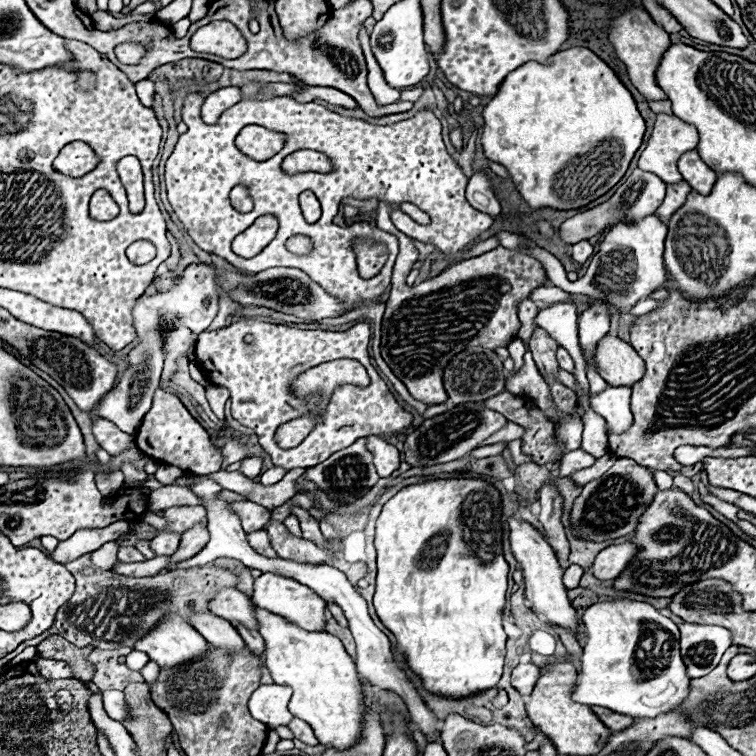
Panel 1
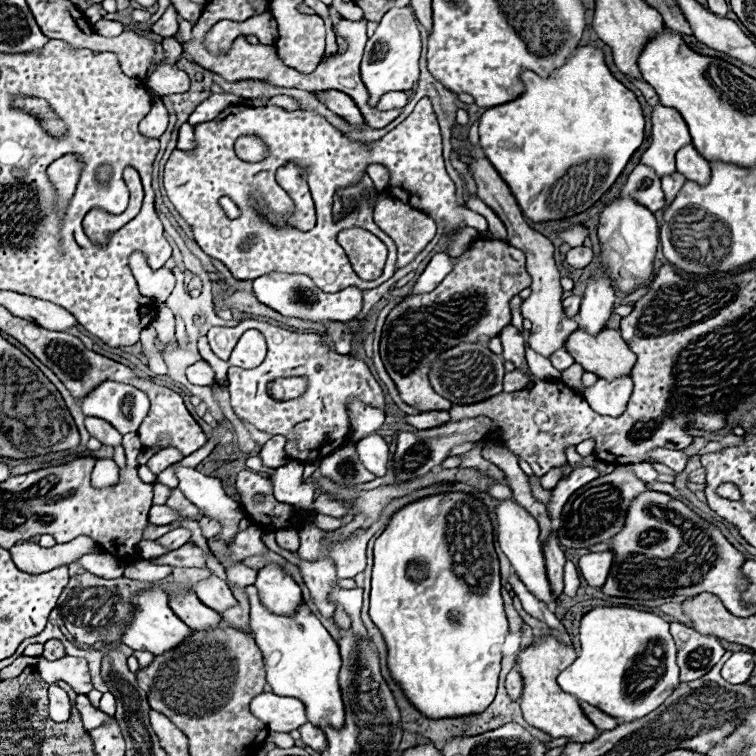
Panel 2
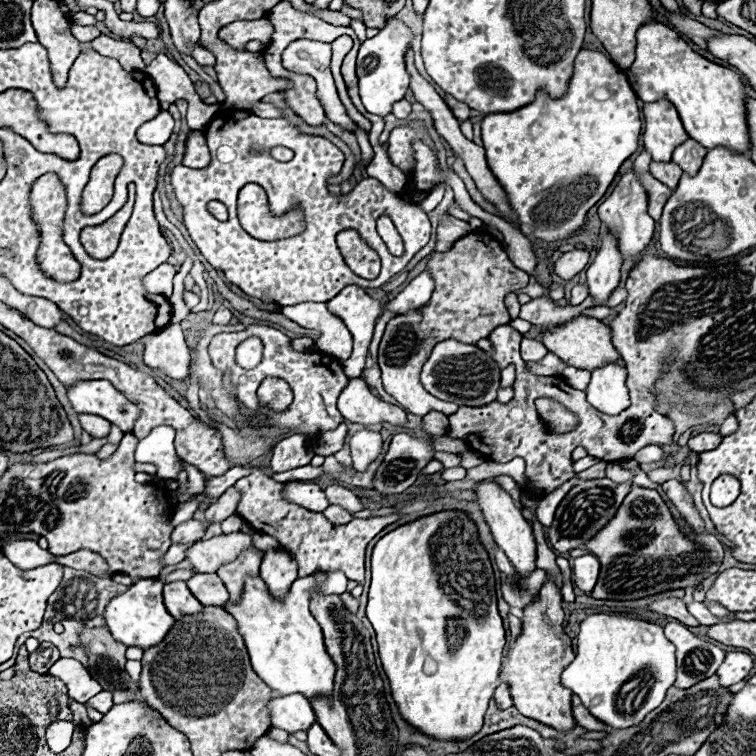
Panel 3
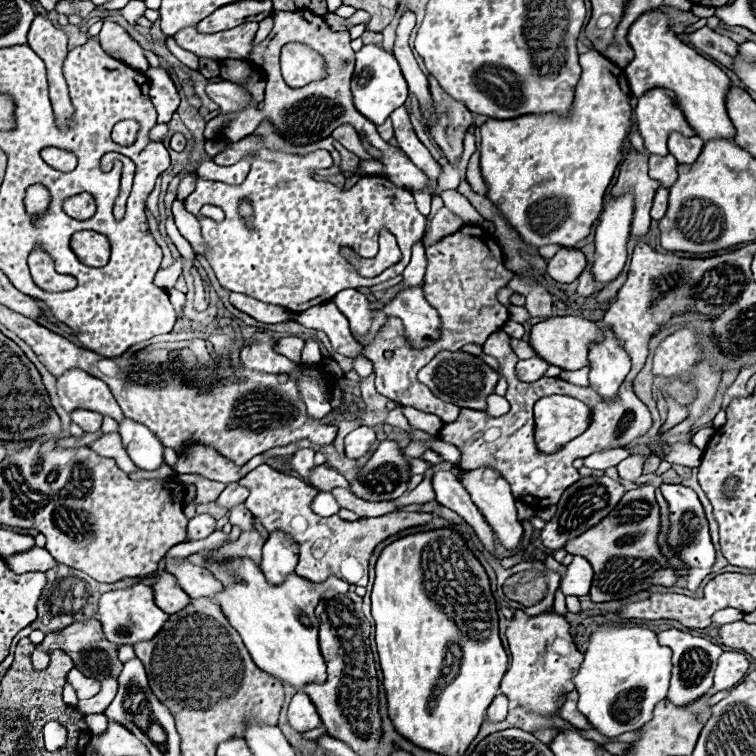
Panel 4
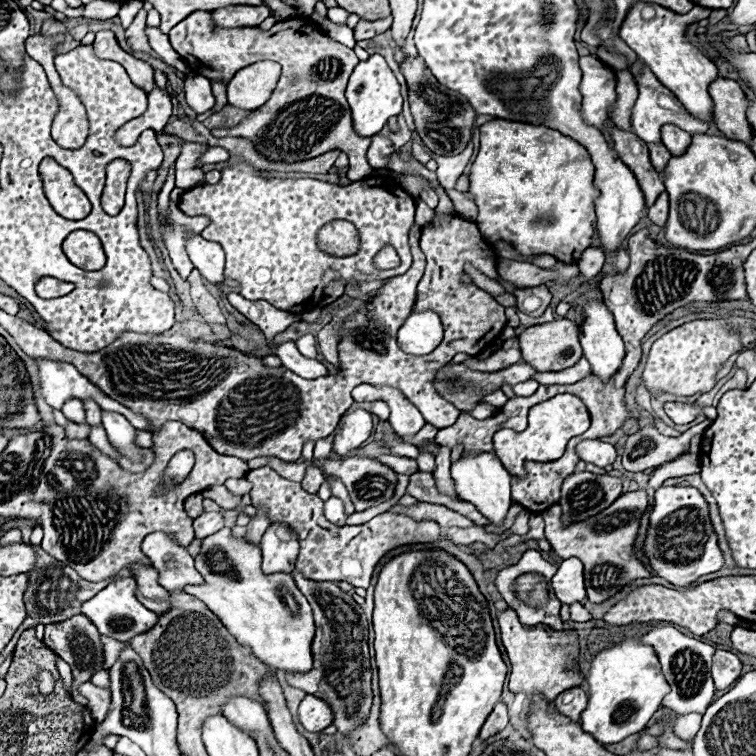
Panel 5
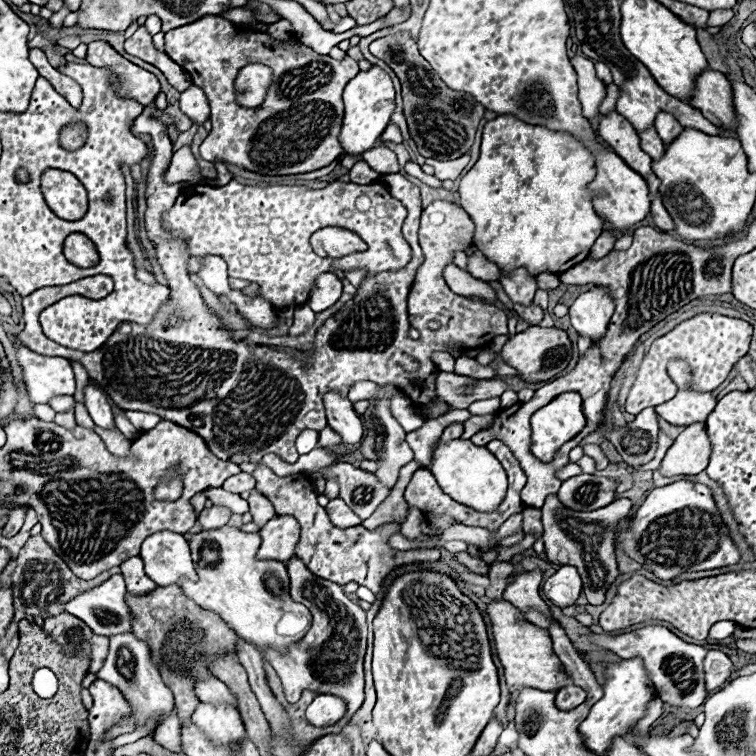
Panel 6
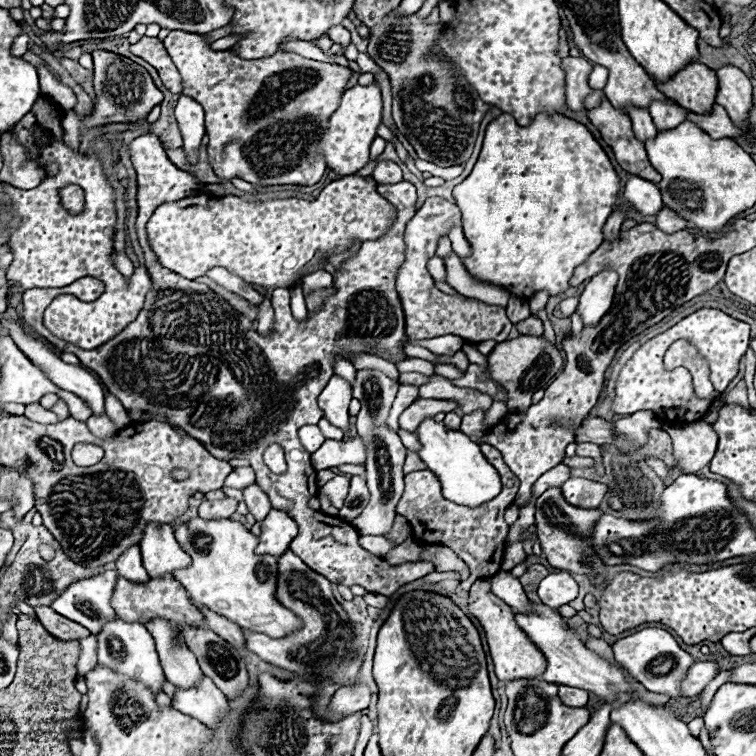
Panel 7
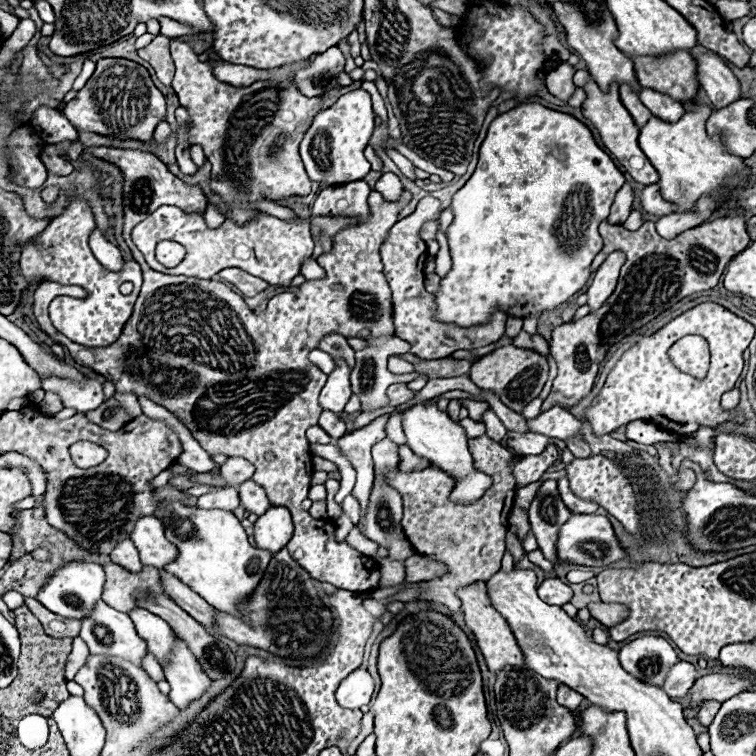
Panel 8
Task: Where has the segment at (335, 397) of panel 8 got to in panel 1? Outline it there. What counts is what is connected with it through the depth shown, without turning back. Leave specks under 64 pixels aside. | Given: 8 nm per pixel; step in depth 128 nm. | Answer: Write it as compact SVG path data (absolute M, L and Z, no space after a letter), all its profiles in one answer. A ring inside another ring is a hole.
M368 436L368 450L374 454L374 466L382 478L400 468L400 454L396 446L384 442L378 436Z

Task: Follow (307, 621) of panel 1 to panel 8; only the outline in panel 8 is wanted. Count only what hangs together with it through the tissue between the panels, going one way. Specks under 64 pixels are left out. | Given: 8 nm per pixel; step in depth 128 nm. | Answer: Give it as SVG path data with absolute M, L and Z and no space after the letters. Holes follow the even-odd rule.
M282 506L268 508L266 514L262 514L254 524L256 546L262 550L268 550L272 554L282 550L290 542L292 532L294 532L292 516Z

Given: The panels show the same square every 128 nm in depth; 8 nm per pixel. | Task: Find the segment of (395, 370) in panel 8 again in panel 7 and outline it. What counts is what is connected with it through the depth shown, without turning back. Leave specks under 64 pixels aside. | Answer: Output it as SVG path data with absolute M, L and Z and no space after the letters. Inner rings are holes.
M419 358L406 359L399 362L396 367L400 373L419 372L427 377L434 374L434 365L431 362Z

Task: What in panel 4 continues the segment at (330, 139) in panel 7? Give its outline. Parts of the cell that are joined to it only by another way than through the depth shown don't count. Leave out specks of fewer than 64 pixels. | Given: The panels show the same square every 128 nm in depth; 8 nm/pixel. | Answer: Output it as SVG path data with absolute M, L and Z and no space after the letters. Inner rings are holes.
M366 44L362 50L356 52L356 70L352 76L352 94L356 108L372 120L376 126L380 126L396 108L400 108L408 98L408 86L400 72L400 66L392 52L384 50L376 44Z

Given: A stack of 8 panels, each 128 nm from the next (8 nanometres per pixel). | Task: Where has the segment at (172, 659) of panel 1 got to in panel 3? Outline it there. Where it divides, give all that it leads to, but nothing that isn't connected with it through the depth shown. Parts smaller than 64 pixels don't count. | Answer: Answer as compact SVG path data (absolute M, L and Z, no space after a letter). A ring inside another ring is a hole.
M142 578L136 584L132 584L126 592L110 600L110 604L106 606L104 618L108 622L108 630L118 642L146 650L160 644L168 636L168 632L176 624L176 618L168 614L162 600L162 590L164 590L164 584L158 578Z

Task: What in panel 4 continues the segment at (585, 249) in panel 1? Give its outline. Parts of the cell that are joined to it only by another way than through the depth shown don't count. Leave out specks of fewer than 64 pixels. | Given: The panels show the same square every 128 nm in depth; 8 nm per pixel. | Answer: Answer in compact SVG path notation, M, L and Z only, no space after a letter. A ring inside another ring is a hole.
M562 248L554 258L548 260L548 276L558 284L574 282L586 268L586 258L576 248Z

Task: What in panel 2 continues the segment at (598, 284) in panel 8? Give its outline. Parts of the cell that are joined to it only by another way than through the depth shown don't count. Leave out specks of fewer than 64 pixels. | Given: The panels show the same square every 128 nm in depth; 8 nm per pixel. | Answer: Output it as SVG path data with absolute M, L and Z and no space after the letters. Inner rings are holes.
M624 376L614 382L598 380L594 386L586 388L584 398L594 412L602 416L618 418L624 414L630 394L632 394L632 378Z

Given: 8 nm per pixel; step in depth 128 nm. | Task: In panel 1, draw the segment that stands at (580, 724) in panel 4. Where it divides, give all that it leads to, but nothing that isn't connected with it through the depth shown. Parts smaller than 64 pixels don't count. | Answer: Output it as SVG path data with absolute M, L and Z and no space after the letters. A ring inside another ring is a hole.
M592 708L596 714L598 714L598 718L610 728L610 730L614 730L614 732L618 732L618 730L624 730L624 728L628 728L628 726L632 726L634 724L634 718L632 716L618 716L616 712L610 712L610 710L606 710L606 708Z

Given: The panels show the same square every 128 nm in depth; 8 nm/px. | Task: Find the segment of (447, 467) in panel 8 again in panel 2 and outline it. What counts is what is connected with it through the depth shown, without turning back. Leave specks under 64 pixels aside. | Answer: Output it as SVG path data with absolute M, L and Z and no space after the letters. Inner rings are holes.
M500 500L498 508L496 508L496 516L498 516L498 542L502 552L508 556L508 560L512 562L516 574L520 576L520 580L526 584L526 588L538 598L542 600L546 606L556 604L548 576L546 576L546 560L544 560L544 552L542 552L542 544L540 544L540 530L536 520L514 500Z

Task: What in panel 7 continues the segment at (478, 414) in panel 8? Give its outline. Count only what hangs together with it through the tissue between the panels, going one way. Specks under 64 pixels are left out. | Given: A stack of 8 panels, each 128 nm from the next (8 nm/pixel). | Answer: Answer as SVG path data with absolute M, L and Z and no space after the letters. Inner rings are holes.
M414 400L400 416L400 428L414 432L418 428L418 424L428 418L428 416L436 416L438 412L452 412L456 406L454 402L444 402L444 400Z

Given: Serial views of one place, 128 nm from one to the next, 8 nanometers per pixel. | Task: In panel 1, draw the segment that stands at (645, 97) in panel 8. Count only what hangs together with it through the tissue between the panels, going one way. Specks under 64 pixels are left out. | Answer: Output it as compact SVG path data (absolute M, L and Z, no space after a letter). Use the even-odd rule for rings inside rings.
M688 152L686 156L682 156L682 160L678 160L678 170L684 176L684 180L692 186L692 190L708 196L712 192L712 186L716 184L716 174L706 168L706 164L702 164L698 152Z

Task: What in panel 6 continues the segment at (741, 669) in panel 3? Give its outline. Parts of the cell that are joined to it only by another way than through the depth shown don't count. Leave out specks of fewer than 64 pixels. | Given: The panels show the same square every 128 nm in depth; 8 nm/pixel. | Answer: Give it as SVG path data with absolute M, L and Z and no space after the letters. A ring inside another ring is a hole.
M710 650L704 658L704 670L706 670L706 688L718 690L724 686L730 678L730 674L736 670L732 660L720 652L720 650Z

